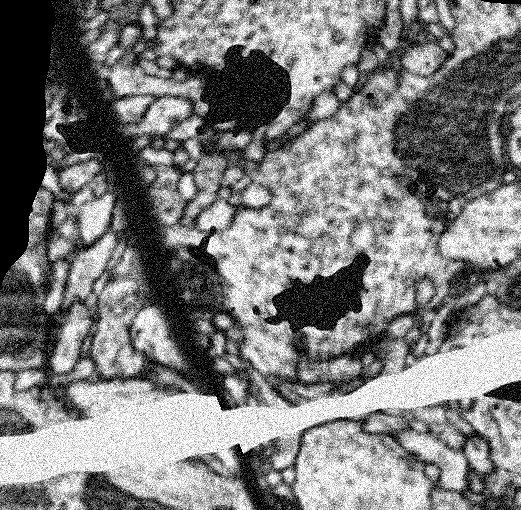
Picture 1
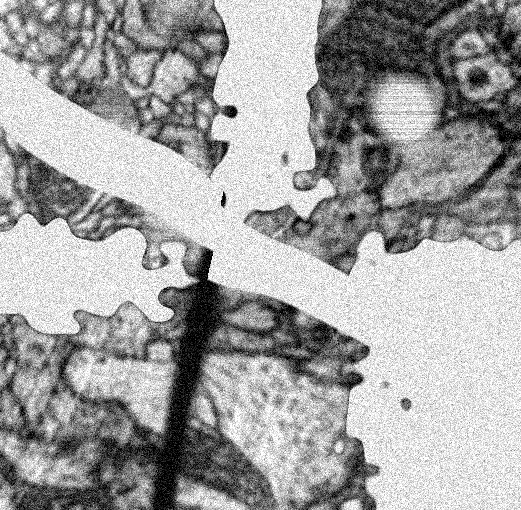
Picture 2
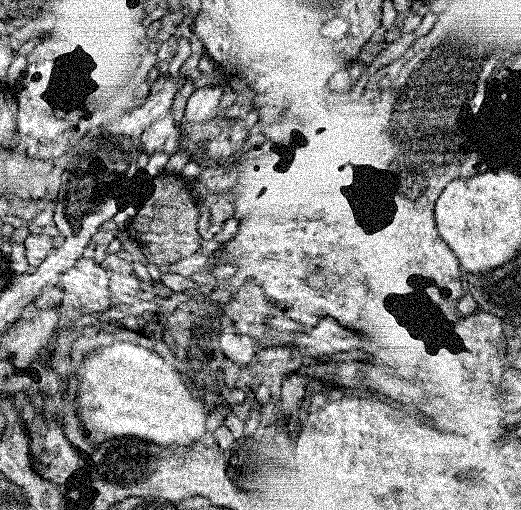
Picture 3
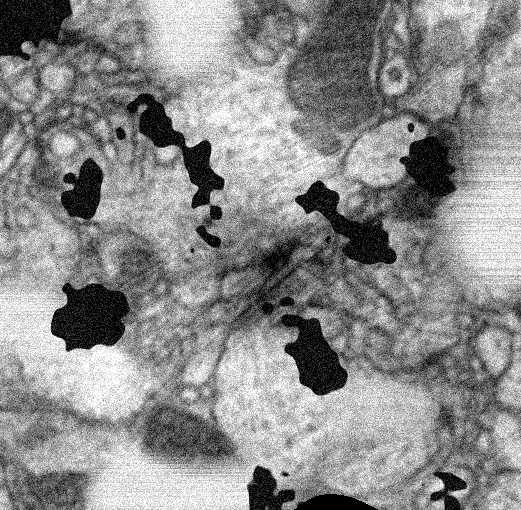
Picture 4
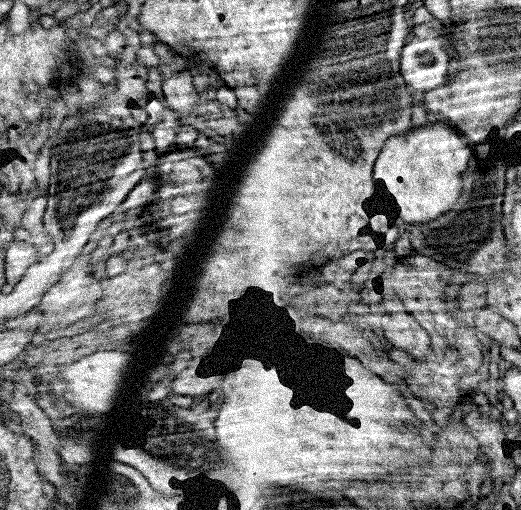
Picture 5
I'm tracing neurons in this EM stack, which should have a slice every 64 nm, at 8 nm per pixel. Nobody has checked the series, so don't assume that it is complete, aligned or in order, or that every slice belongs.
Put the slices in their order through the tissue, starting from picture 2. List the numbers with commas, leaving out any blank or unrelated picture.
2, 1, 4, 5, 3

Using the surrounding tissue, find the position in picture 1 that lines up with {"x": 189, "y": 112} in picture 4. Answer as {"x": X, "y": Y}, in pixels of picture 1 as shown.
{"x": 288, "y": 161}

